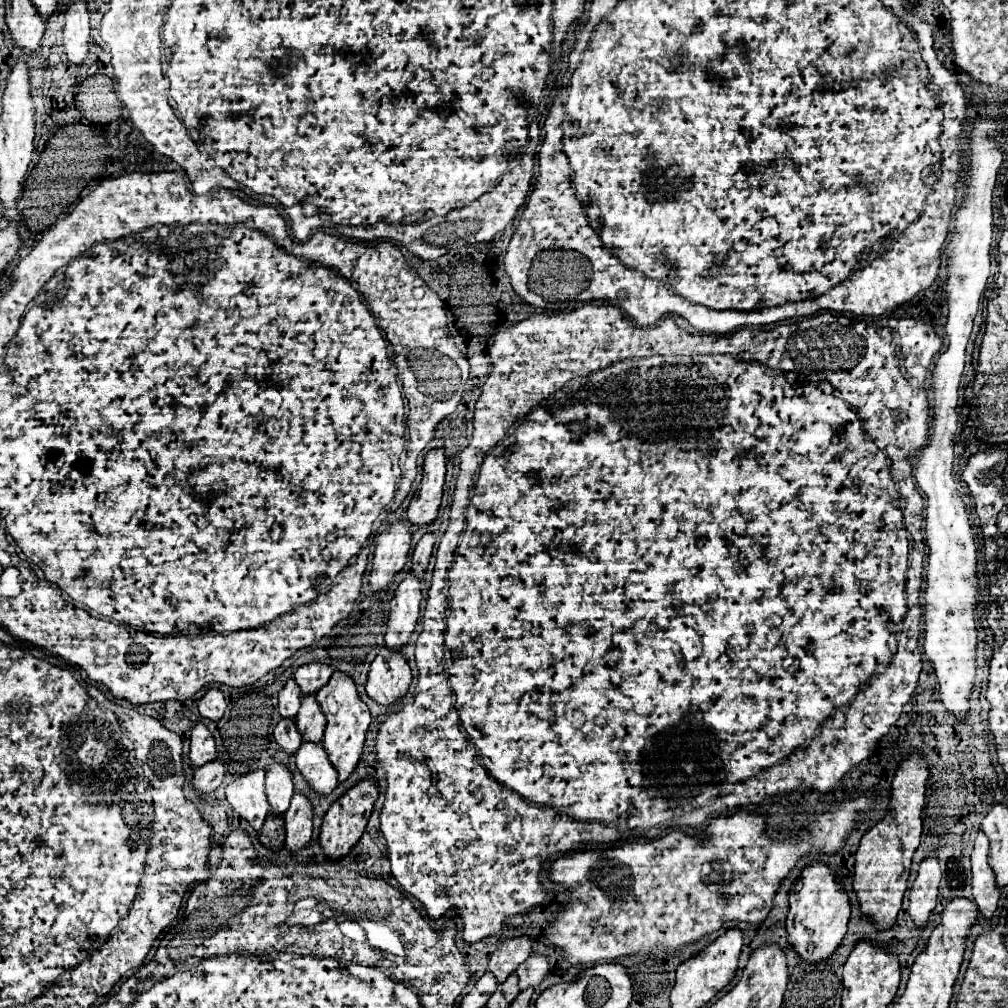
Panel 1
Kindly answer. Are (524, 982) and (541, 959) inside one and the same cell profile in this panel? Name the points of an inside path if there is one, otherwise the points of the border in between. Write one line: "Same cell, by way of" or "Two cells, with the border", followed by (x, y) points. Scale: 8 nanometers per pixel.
Same cell, by way of (541, 967)

